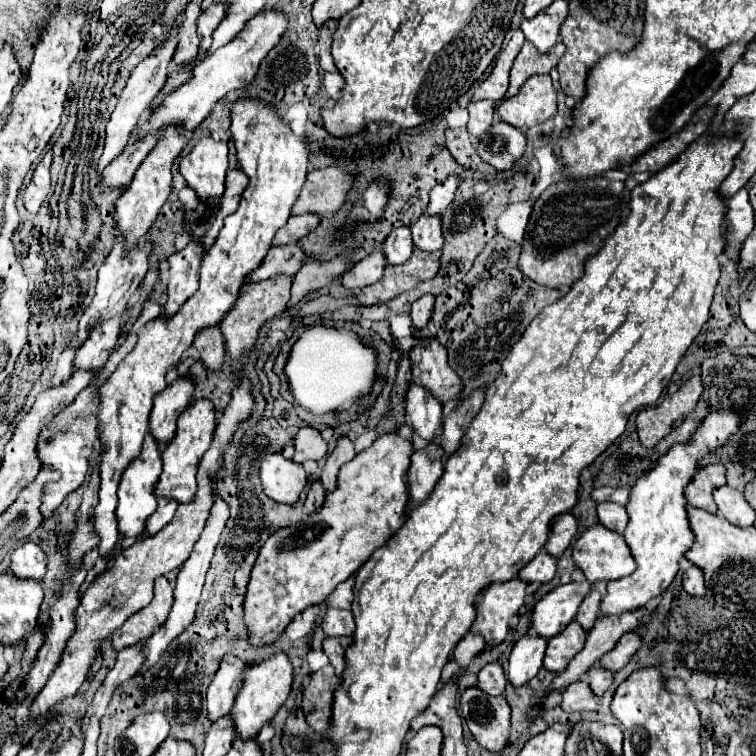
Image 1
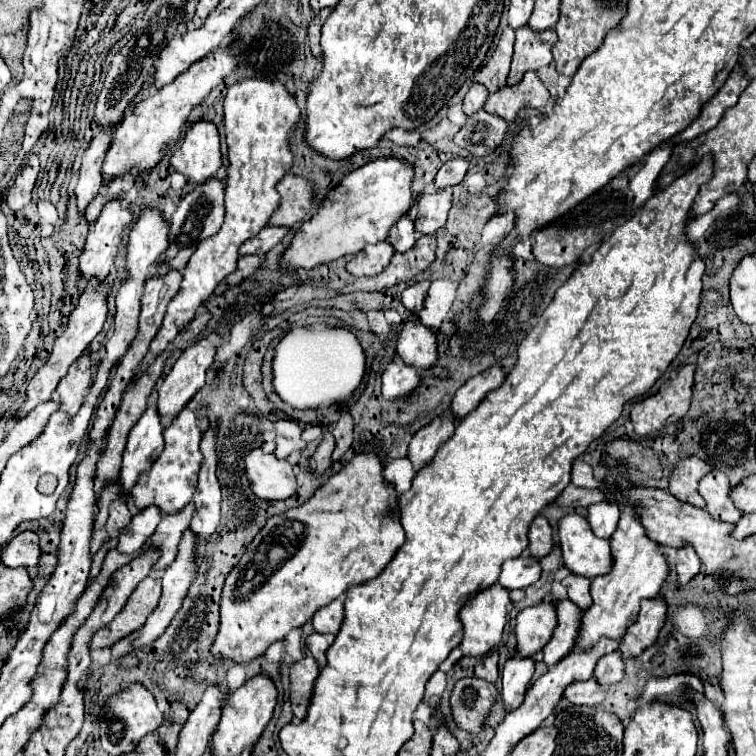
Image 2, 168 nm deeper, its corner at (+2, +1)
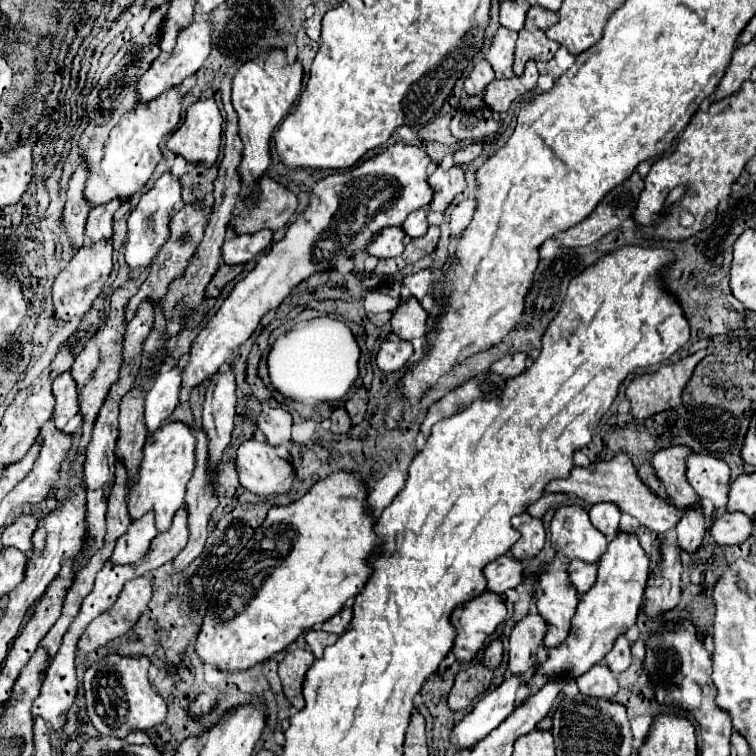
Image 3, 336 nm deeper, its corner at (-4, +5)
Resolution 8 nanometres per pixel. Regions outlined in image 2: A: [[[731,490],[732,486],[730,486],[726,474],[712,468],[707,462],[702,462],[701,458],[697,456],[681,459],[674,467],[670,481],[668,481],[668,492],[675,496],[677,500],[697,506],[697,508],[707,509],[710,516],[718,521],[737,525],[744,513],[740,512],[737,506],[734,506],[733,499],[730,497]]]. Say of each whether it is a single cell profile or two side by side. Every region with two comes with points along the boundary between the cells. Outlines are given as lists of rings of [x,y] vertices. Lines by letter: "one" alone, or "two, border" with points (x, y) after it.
A: two, border (714, 469), (710, 470), (698, 482), (697, 486), (698, 493), (704, 500), (706, 508)

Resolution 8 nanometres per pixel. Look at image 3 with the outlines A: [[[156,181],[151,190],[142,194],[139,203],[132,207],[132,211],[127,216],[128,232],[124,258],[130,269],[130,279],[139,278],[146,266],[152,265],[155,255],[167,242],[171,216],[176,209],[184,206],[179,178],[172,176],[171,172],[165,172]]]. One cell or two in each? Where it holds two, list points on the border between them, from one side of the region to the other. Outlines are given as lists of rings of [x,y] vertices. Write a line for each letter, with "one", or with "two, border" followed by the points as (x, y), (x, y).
A: one

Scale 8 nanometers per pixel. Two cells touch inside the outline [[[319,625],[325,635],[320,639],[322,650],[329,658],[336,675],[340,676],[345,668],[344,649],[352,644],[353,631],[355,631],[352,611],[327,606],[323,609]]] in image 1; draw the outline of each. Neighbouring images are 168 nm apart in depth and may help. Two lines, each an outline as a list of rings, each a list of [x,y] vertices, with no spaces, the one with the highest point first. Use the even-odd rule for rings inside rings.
[[[327,606],[323,609],[319,625],[328,637],[352,638],[353,631],[355,631],[355,620],[352,611],[347,609],[334,609]]]
[[[324,636],[320,640],[322,642],[322,650],[329,658],[330,665],[333,666],[336,675],[340,676],[345,668],[344,649],[352,644],[352,638]]]

